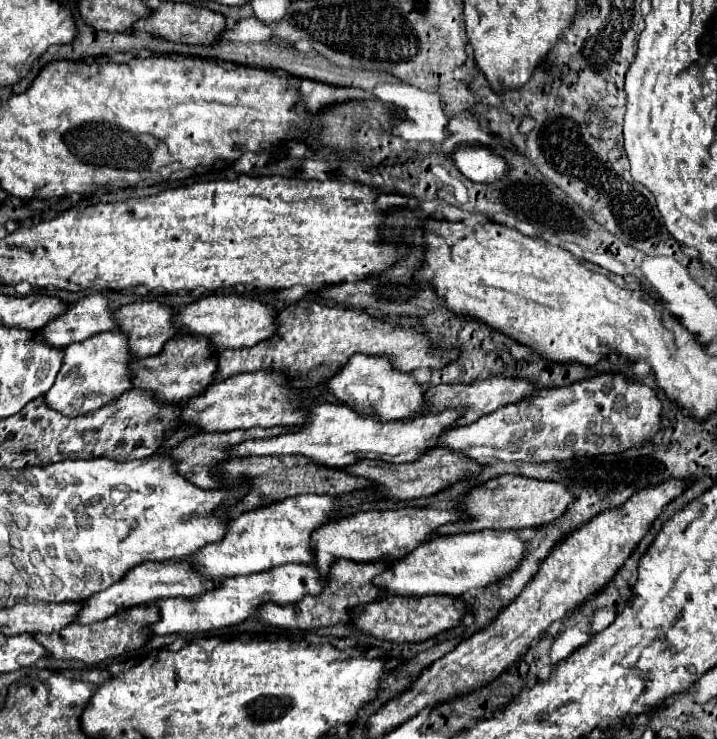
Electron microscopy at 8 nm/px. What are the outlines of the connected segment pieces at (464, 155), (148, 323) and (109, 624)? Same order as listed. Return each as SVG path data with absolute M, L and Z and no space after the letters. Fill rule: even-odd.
M457 144L449 158L465 178L481 184L495 184L511 170L503 156L495 154L485 146Z
M133 302L113 310L117 330L127 336L131 356L147 358L159 354L167 338L175 336L171 330L173 308L159 302Z
M155 602L141 604L129 610L121 610L121 614L109 616L101 622L93 624L69 624L61 632L51 634L37 634L35 638L45 646L47 654L57 660L79 660L85 664L97 664L107 658L121 656L127 650L135 650L145 644L147 636L150 636L148 624L159 620L159 609Z

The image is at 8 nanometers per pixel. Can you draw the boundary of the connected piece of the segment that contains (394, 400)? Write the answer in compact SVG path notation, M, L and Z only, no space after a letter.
M353 354L349 362L325 382L325 388L345 406L361 416L375 416L379 422L403 420L419 414L423 408L423 386L417 384L409 374L395 370L389 362L381 358L367 358L363 354Z

